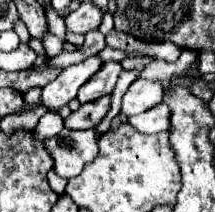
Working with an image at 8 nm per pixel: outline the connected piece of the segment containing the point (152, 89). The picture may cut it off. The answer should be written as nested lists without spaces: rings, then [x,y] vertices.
[[[137,78],[123,96],[123,110],[121,112],[129,118],[129,116],[141,114],[141,112],[157,106],[161,100],[163,100],[161,82]]]

